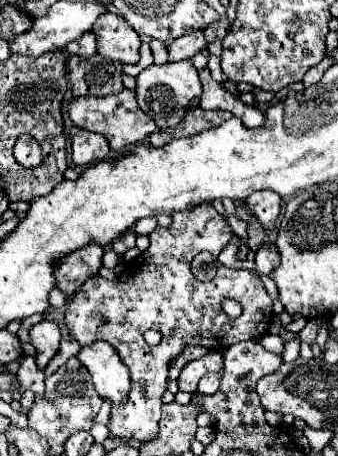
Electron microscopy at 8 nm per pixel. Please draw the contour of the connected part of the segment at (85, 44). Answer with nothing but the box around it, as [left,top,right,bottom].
[66,32,96,58]

